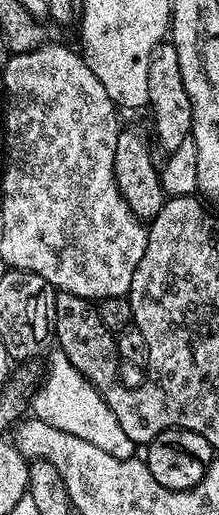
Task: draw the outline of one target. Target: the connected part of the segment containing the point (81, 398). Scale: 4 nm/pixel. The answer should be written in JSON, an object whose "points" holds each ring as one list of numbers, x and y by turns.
{"points":[[54,349,49,358,49,375,33,391,31,399,32,413,51,428,59,428,63,432,71,432,71,436,79,436,79,440,87,440,95,444,95,448,103,448,103,452,111,452,111,456,132,458,135,444,123,432,122,425,115,418,111,408,104,402,104,396,71,364,63,351]]}

